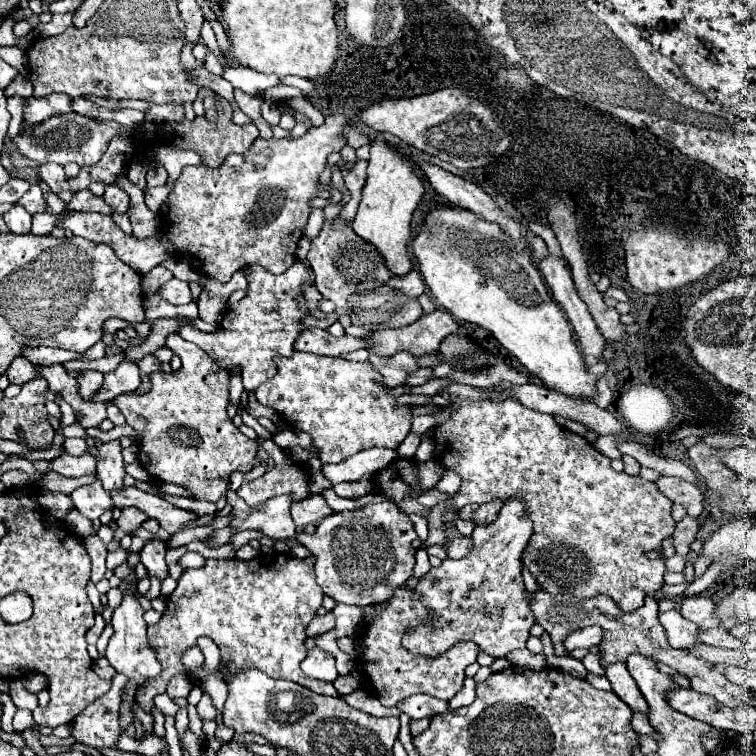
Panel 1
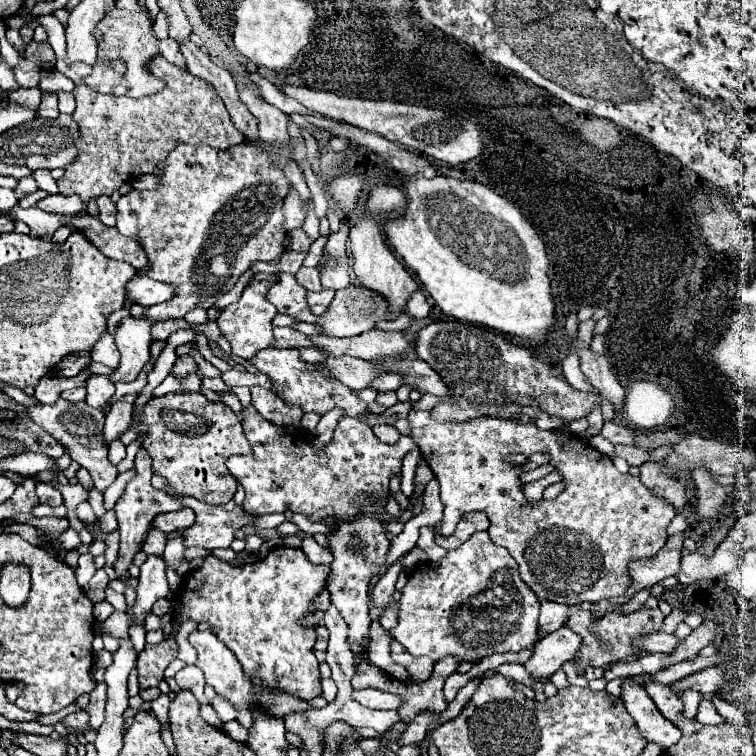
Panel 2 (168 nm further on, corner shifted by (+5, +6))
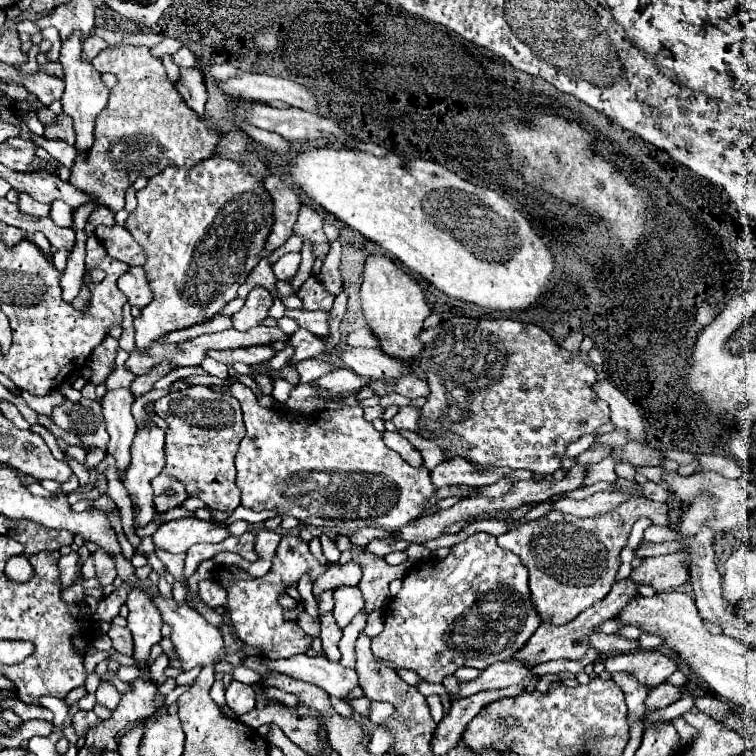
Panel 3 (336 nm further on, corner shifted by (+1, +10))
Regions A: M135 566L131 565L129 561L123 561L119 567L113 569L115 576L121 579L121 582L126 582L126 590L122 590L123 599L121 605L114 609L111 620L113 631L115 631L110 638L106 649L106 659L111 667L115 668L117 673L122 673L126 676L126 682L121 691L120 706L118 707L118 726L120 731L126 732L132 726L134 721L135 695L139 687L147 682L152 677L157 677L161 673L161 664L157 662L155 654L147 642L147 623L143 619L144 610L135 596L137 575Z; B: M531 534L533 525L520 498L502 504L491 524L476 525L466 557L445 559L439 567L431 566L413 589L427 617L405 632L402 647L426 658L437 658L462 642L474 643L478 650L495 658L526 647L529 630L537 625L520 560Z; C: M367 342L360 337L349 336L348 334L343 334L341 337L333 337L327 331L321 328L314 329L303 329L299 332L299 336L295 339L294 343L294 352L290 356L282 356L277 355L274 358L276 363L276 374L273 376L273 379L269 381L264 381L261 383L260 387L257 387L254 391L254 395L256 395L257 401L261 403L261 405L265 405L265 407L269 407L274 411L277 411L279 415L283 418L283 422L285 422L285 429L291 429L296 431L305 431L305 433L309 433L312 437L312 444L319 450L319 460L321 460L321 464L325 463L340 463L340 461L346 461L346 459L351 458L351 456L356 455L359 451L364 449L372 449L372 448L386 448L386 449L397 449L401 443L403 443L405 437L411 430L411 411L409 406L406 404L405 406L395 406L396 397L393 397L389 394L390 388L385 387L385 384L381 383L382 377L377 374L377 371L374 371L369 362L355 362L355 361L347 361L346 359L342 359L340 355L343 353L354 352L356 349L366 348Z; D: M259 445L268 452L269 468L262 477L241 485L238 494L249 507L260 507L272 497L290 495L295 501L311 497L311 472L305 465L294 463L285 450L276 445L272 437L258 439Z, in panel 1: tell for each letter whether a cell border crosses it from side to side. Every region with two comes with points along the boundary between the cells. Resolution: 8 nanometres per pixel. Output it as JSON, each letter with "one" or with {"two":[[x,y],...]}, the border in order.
{"A":"one","B":"one","C":{"two":[[294,351],[313,352],[339,357]]},"D":"one"}

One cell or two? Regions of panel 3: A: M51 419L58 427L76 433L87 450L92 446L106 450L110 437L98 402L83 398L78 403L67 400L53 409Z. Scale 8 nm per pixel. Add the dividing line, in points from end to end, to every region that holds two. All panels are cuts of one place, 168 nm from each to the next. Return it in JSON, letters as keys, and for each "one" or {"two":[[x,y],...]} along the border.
{"A":"one"}

